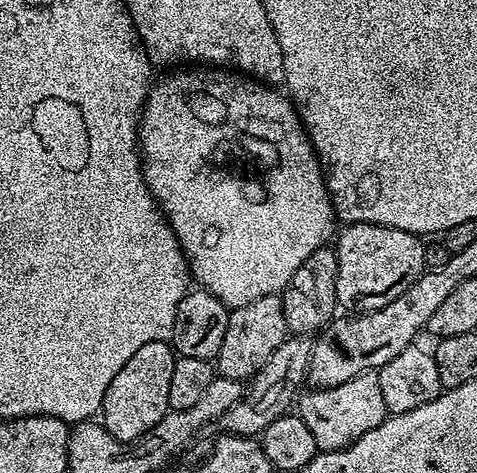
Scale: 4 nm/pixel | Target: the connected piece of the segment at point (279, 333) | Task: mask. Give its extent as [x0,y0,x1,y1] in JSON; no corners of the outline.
[215,294,287,381]

